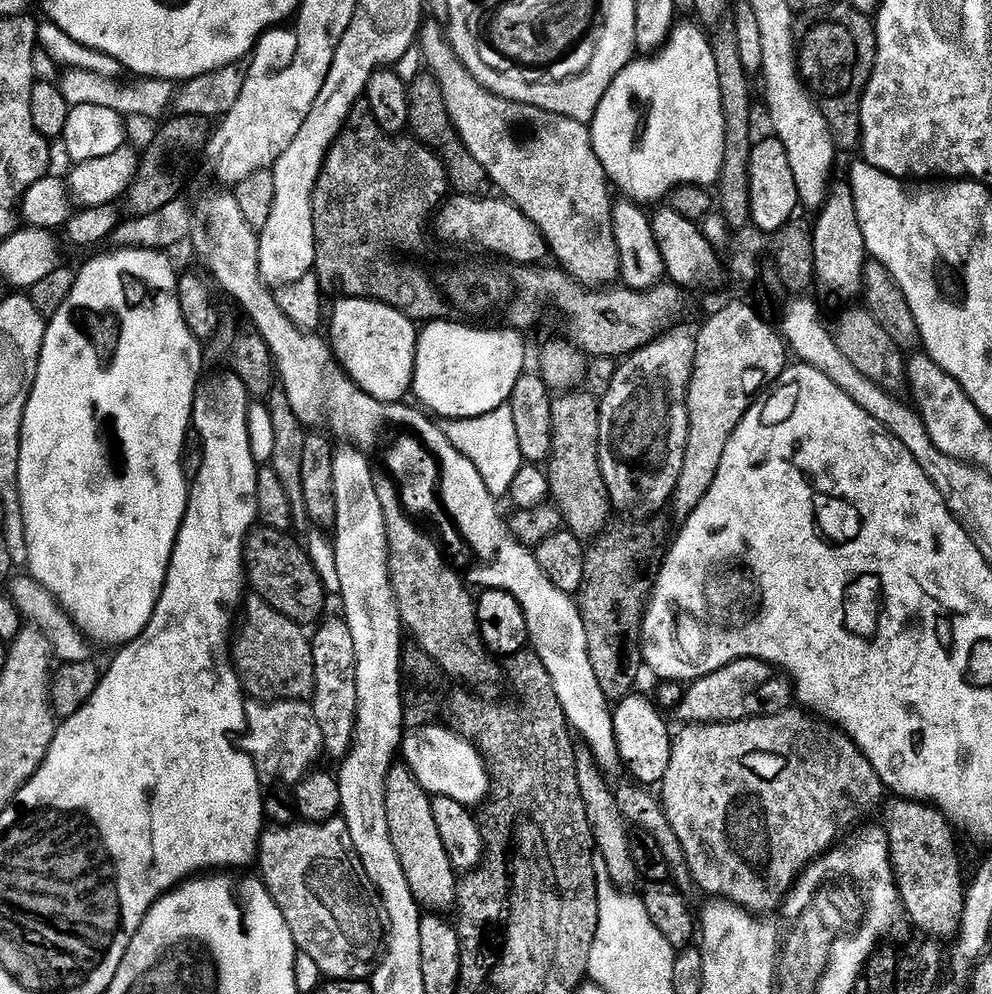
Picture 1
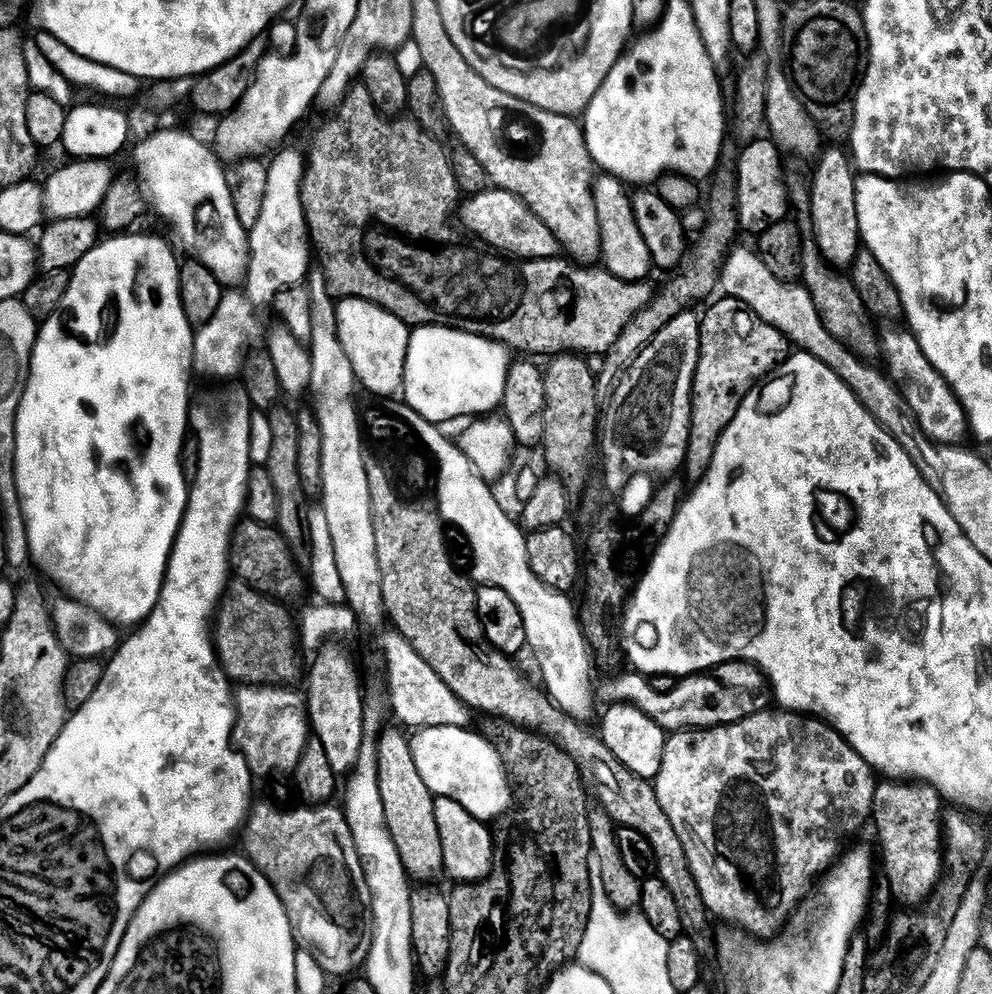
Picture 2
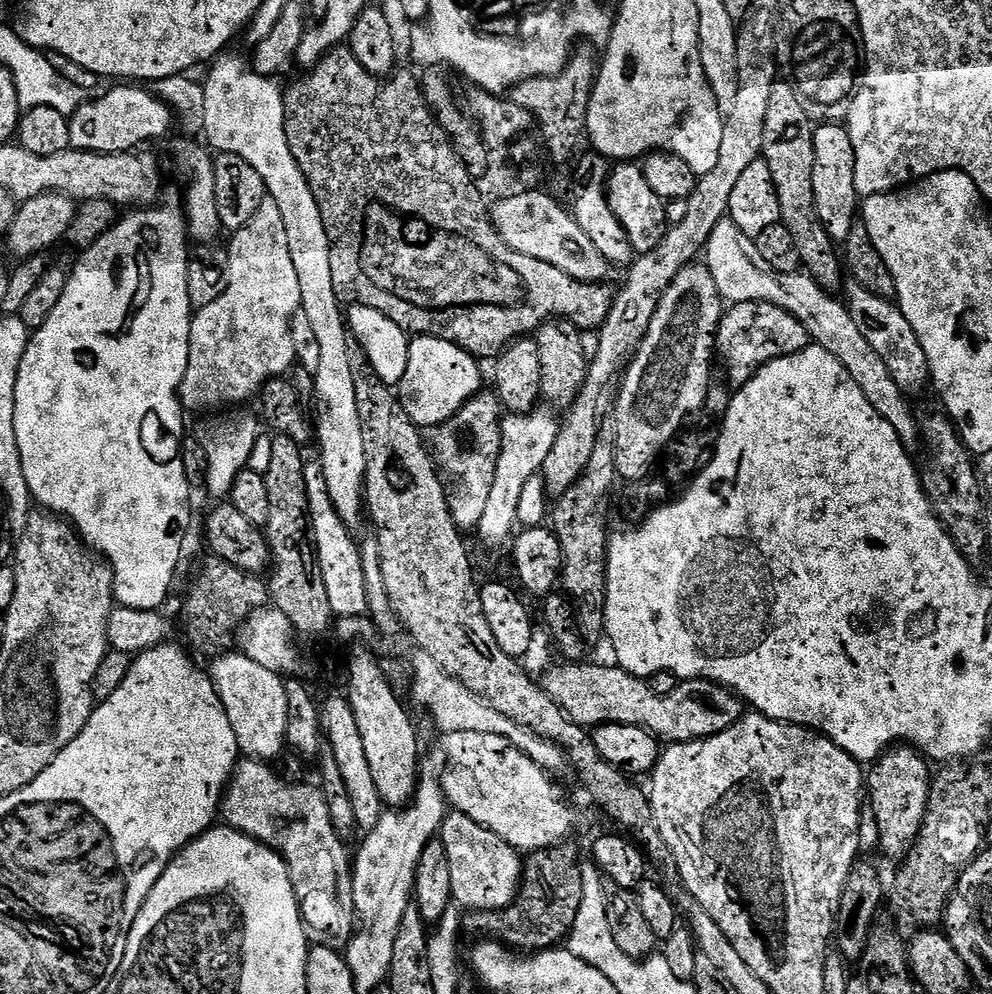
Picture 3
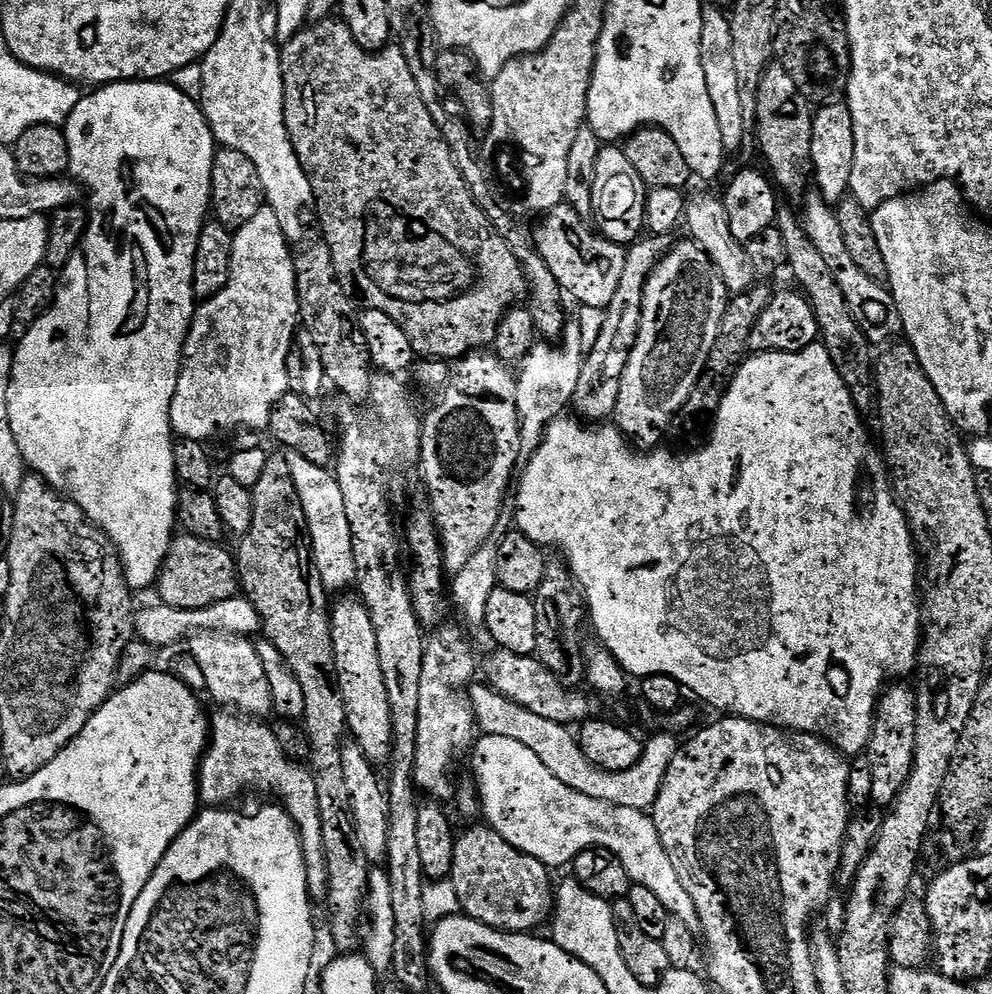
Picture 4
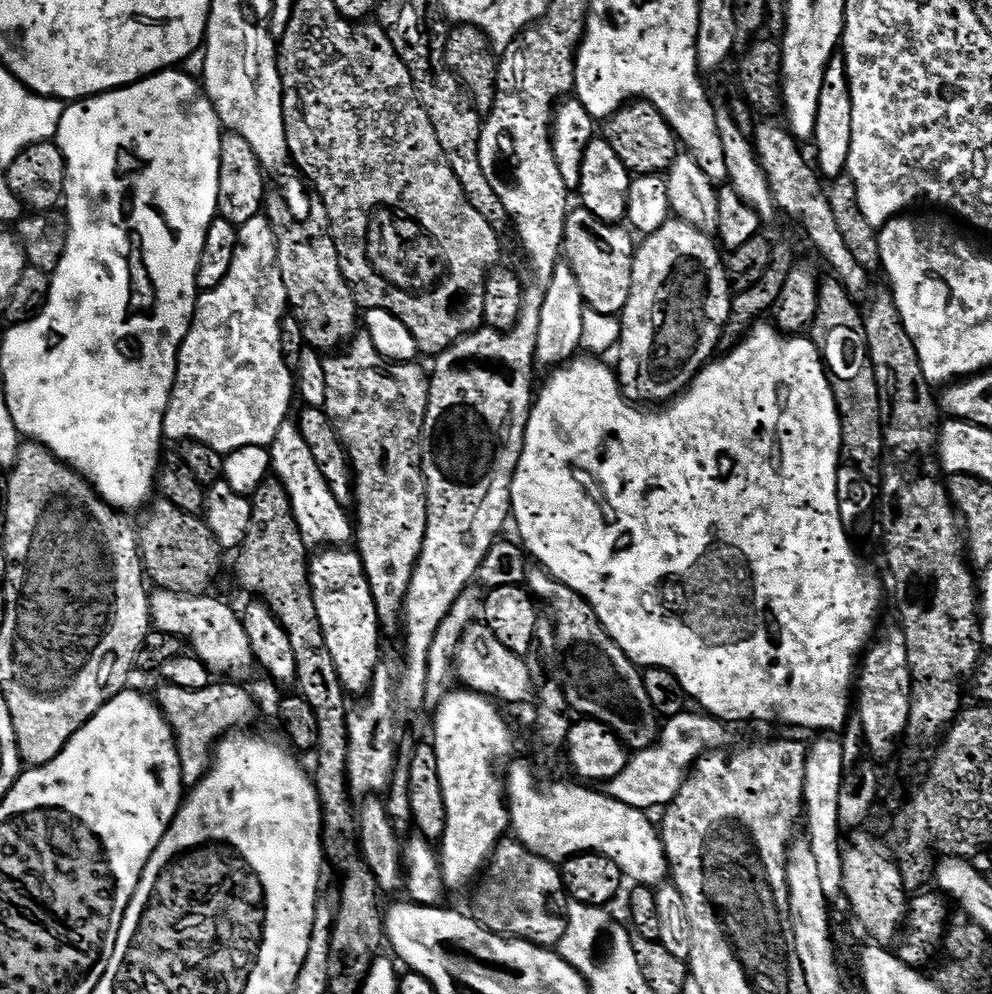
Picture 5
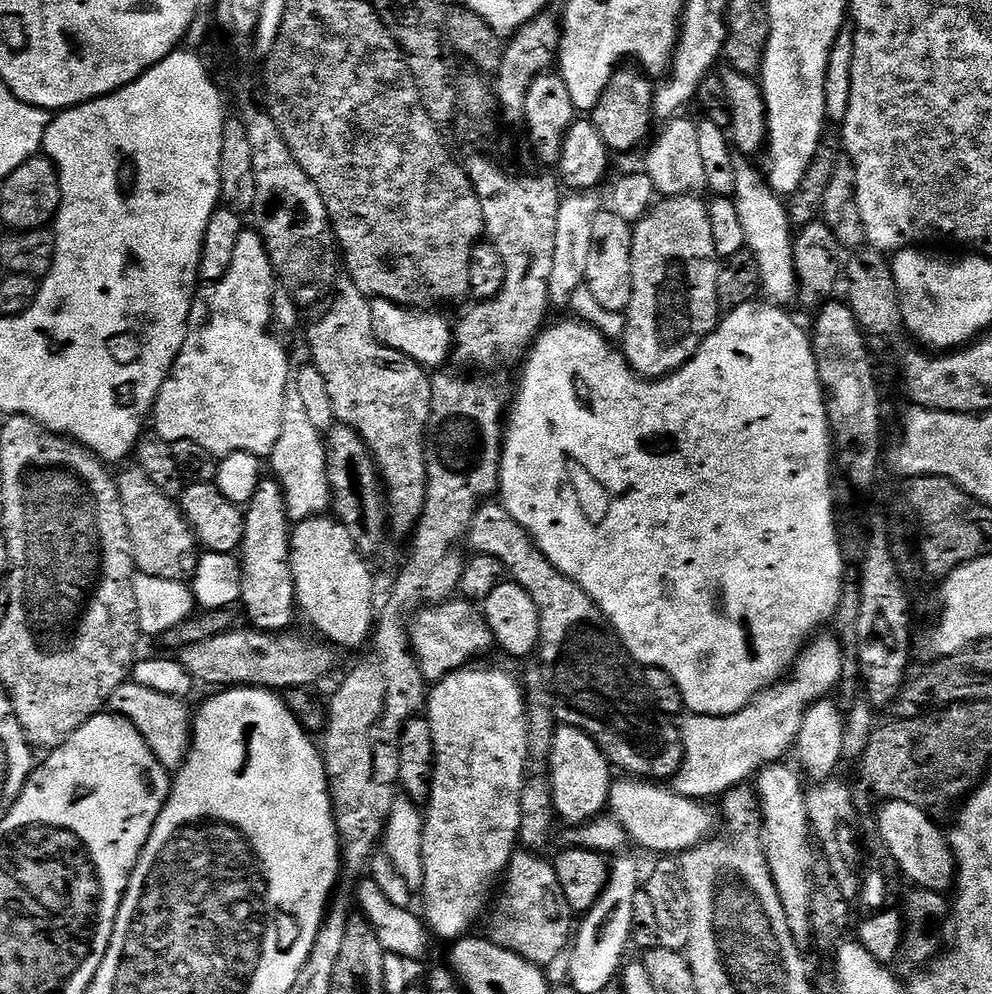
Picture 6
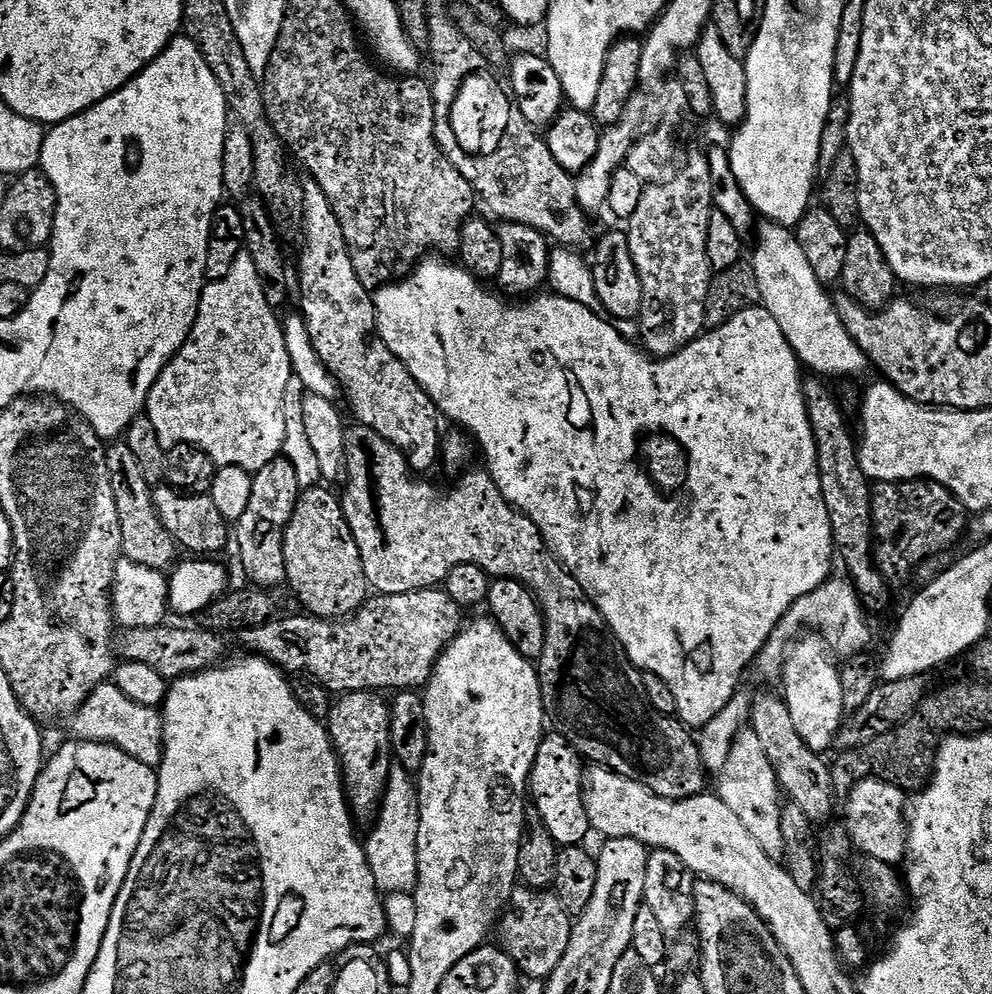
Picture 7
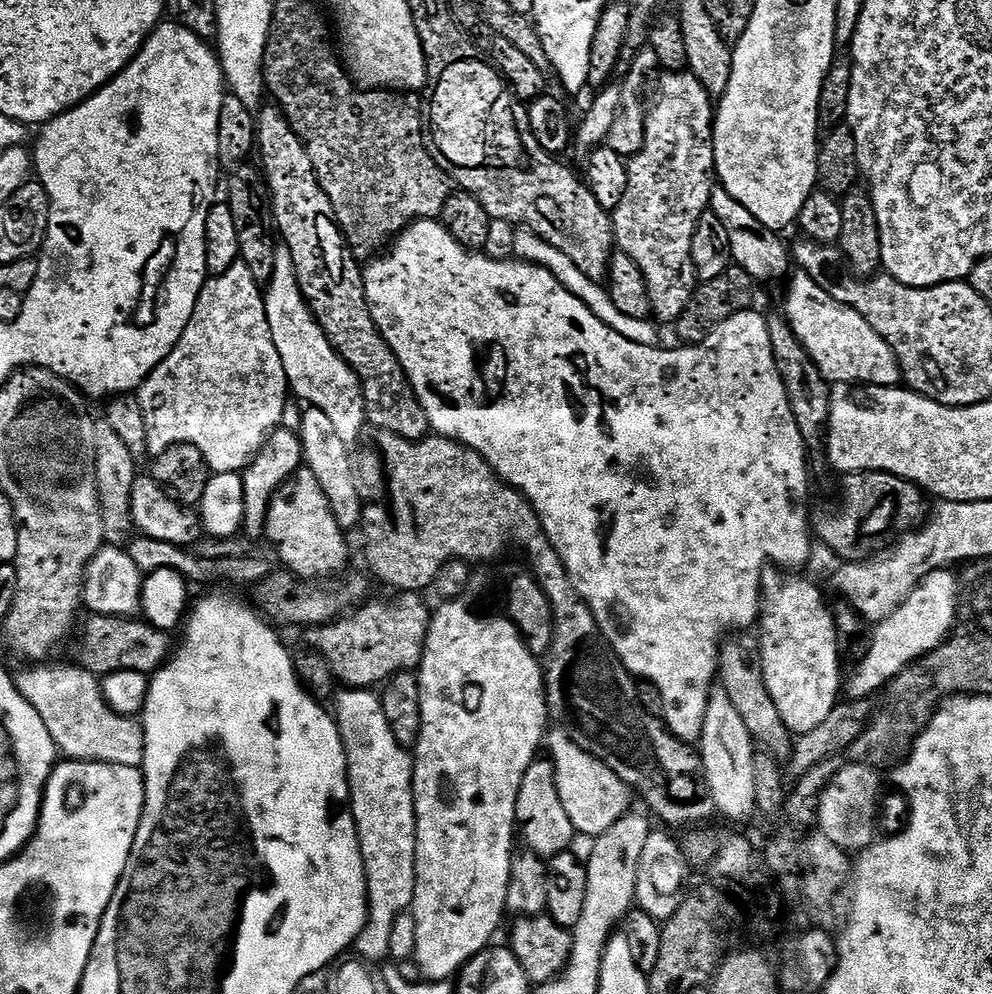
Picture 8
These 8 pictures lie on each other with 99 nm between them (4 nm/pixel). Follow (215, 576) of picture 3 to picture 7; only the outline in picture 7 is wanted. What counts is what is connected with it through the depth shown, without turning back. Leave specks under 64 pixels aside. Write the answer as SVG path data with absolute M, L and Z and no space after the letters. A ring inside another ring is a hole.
M116 442L107 449L106 470L110 470L110 486L114 486L114 506L118 506L118 522L122 526L122 556L130 562L141 563L161 570L168 570L177 563L176 539L162 526L152 501L152 488L142 474L142 466L127 444Z

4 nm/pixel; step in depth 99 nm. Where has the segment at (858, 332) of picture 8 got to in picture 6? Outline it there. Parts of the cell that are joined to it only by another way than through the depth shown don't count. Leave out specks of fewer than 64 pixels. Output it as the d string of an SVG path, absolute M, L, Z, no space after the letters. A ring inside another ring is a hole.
M737 159L734 164L734 201L742 234L745 235L745 245L756 259L763 295L777 306L788 306L798 296L796 267L792 257L794 229L788 221L788 209L785 201L772 191L761 169L759 172L754 165L744 160L747 159Z

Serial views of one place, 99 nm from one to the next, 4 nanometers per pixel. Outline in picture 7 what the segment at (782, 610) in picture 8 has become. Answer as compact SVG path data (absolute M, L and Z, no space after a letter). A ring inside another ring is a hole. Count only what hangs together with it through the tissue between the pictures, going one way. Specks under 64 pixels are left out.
M809 633L800 636L785 655L782 677L784 692L790 716L796 731L816 753L824 754L835 745L837 732L846 715L842 702L842 686L839 667L830 655L823 635Z

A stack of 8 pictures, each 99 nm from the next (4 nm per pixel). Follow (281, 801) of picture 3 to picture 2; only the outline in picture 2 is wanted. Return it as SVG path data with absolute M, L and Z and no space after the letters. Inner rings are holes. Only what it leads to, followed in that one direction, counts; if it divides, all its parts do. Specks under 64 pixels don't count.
M253 803L242 828L243 851L271 881L288 912L293 933L315 951L329 977L348 976L356 967L365 965L368 951L372 949L374 921L370 886L366 886L362 862L358 858L352 831L343 811L336 806L303 807L287 812L276 804Z

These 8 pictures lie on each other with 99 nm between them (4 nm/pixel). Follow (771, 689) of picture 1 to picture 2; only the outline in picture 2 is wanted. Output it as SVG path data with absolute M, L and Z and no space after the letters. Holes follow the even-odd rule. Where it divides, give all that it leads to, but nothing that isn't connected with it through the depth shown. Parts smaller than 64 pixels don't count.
M743 662L720 664L717 668L686 676L679 681L676 690L659 693L651 686L650 679L635 671L628 670L625 676L612 676L599 681L595 689L595 699L604 706L631 706L646 714L668 734L721 728L727 724L737 724L759 712L769 711L770 685L759 668Z

